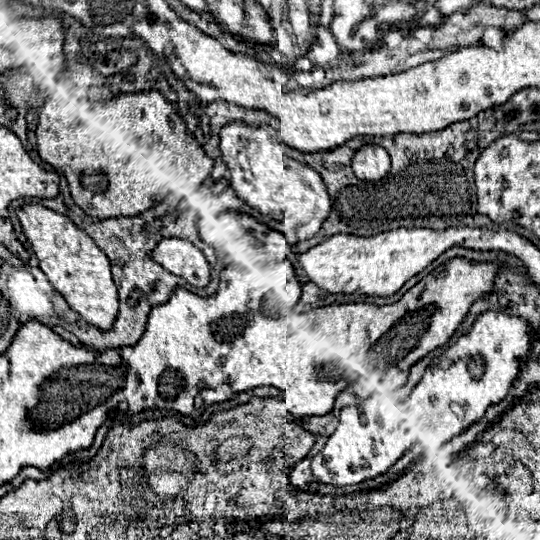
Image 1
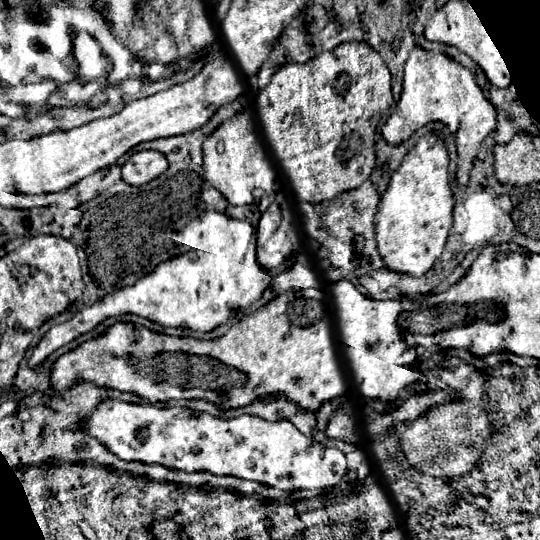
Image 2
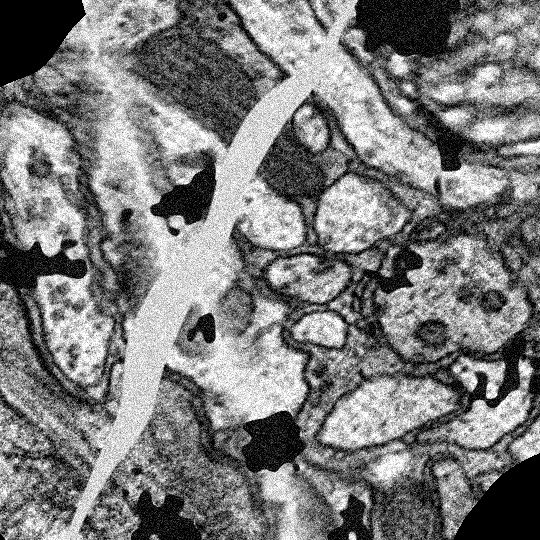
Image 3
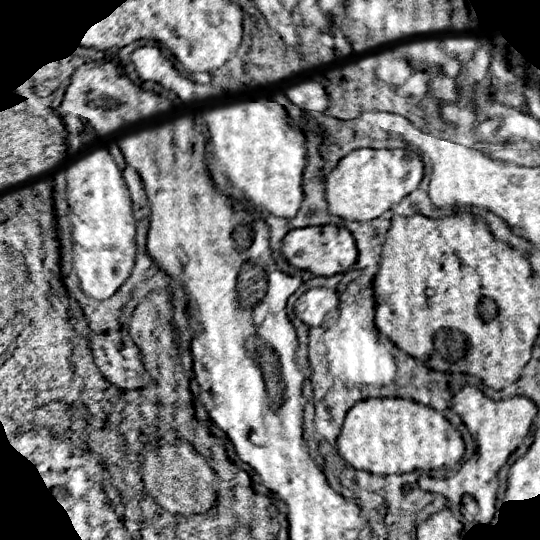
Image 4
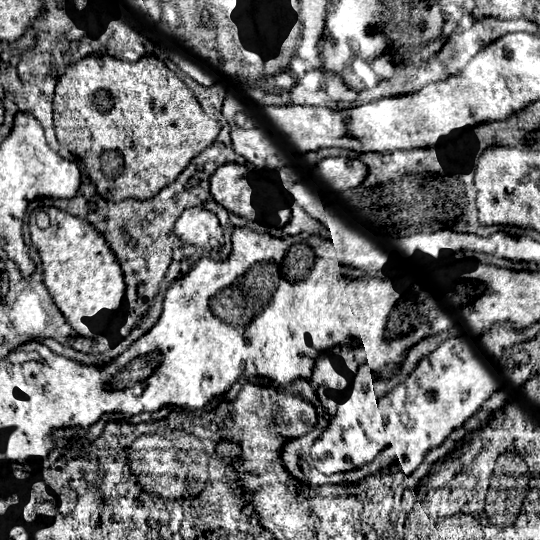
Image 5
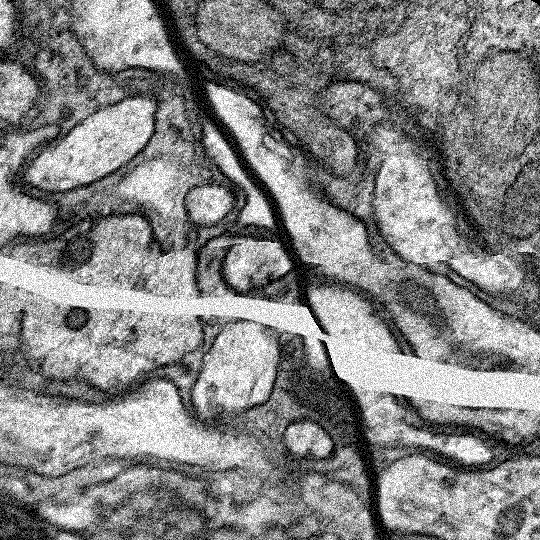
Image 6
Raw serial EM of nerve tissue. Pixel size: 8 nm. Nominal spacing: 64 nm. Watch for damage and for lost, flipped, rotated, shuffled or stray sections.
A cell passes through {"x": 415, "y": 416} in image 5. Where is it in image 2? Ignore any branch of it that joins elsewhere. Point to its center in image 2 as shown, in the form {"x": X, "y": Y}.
{"x": 196, "y": 441}

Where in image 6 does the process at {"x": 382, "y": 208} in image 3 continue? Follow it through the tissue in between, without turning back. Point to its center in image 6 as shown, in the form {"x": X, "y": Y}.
{"x": 241, "y": 367}

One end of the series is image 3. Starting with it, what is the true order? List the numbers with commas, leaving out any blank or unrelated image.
3, 1, 2, 5, 6, 4

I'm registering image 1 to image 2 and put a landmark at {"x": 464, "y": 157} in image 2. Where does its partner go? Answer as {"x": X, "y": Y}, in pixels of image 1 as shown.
{"x": 6, "y": 239}

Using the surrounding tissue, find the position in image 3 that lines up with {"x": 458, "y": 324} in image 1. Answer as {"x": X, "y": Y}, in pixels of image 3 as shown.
{"x": 86, "y": 161}

